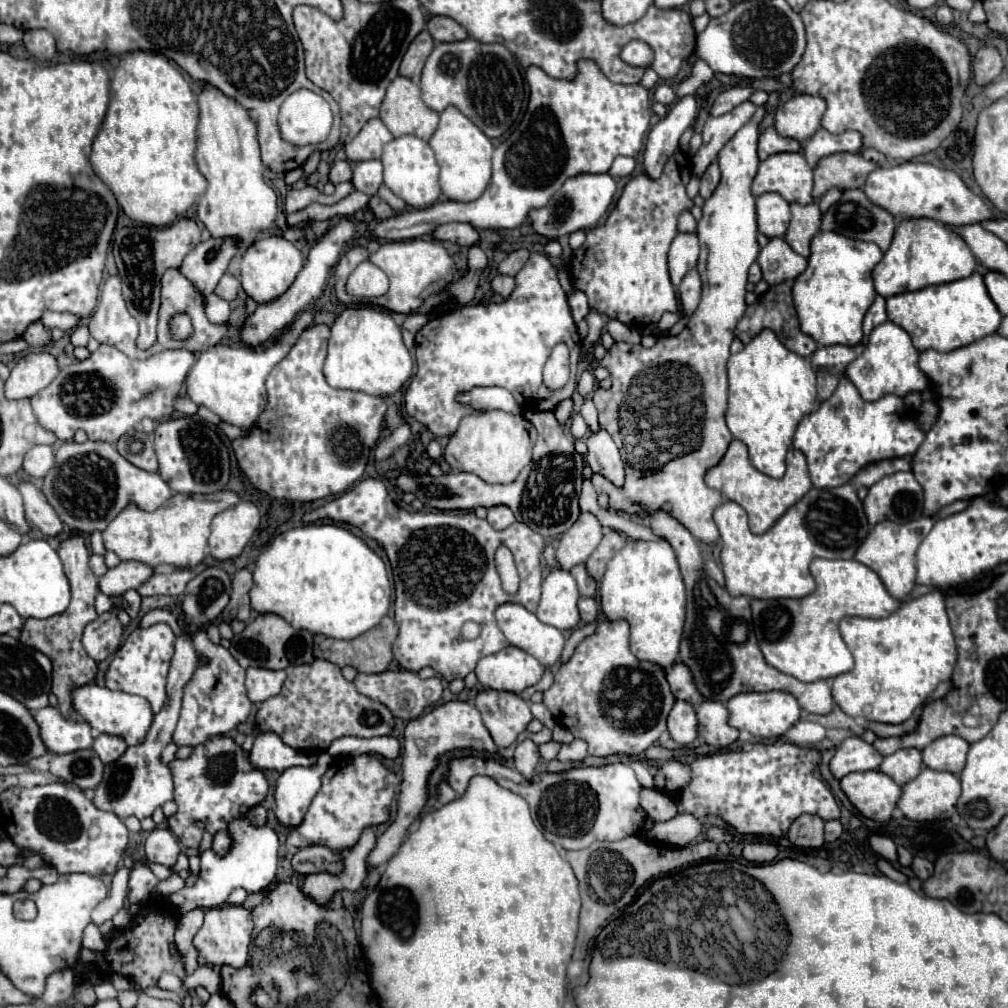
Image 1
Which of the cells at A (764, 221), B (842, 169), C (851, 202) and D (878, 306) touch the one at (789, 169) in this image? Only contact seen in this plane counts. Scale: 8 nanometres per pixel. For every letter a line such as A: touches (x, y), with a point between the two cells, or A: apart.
A: touches (775, 192)
B: touches (813, 185)
C: apart
D: apart

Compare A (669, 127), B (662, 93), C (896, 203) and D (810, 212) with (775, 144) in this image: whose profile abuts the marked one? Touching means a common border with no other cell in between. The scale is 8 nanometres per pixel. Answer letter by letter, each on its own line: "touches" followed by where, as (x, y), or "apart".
A: apart
B: apart
C: apart
D: apart

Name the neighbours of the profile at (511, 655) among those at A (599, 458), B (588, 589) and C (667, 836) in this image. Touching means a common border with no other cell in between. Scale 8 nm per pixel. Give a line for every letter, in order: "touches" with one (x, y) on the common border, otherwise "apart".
A: apart
B: apart
C: apart

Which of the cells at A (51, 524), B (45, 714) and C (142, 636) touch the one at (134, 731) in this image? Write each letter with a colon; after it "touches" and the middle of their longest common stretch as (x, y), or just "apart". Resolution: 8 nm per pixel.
A: apart
B: touches (89, 724)
C: touches (132, 694)

